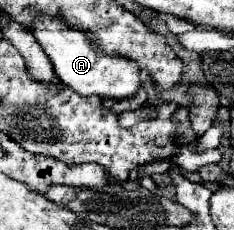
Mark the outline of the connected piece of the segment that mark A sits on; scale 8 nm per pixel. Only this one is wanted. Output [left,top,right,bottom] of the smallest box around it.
[32,17,142,101]

